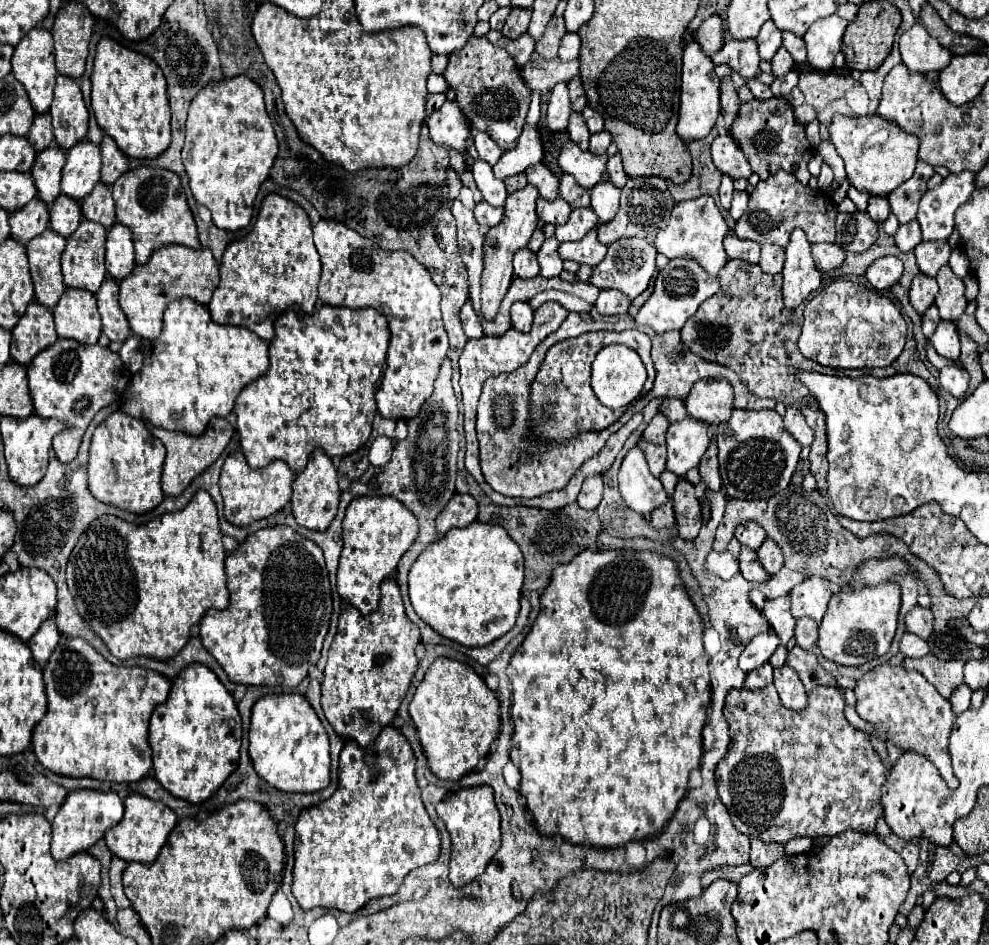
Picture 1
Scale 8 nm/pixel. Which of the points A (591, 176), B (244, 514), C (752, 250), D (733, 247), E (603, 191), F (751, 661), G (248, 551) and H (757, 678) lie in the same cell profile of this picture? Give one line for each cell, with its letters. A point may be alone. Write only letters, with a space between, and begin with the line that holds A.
A
B
C D
E
F
G
H

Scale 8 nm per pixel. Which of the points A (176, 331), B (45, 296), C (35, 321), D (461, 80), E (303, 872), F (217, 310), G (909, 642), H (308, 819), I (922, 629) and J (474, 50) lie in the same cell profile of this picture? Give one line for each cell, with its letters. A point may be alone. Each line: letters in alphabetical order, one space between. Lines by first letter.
A
B
C
D J
E H
F
G
I

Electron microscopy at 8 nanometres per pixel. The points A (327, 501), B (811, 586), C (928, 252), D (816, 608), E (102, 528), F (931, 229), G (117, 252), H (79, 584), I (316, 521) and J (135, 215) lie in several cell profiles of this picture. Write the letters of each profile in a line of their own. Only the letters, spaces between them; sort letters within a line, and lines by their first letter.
A I
B D
C
E H
F
G
J

